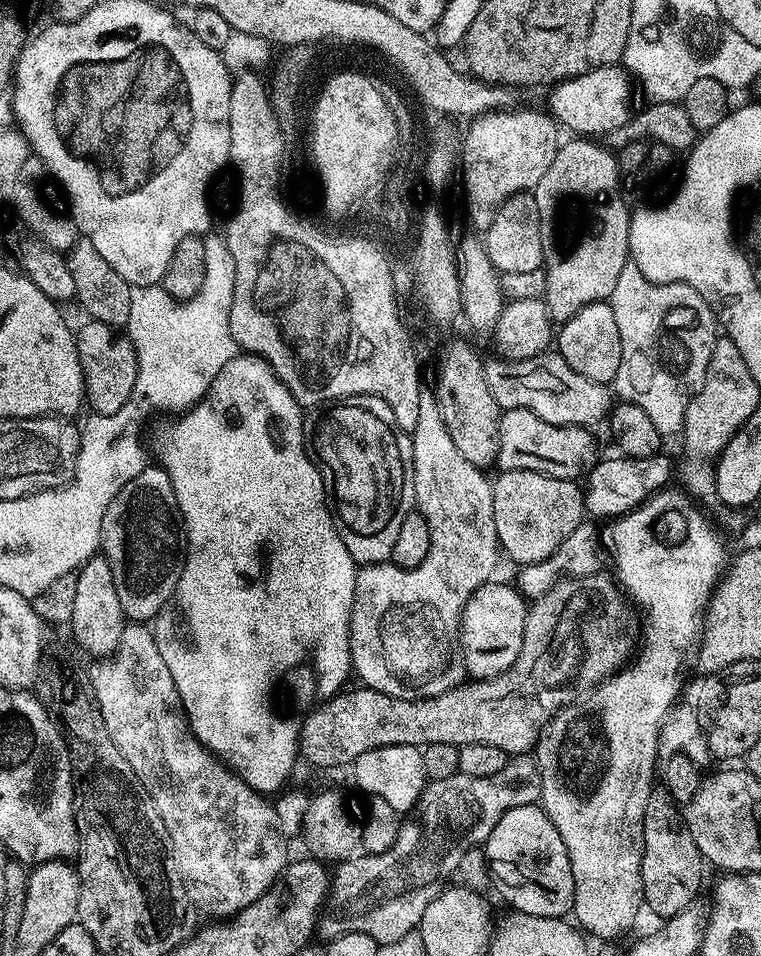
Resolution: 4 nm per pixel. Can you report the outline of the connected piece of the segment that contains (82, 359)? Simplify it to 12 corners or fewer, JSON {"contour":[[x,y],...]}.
{"contour":[[91,318],[74,335],[87,407],[118,414],[134,388],[127,335]]}

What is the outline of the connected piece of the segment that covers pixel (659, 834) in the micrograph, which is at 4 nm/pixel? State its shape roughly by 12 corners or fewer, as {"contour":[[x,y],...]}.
{"contour":[[653,787],[644,811],[644,904],[693,907],[706,861],[681,805]]}

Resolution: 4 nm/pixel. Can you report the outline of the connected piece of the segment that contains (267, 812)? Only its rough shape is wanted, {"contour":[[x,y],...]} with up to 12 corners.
{"contour":[[132,622],[92,684],[191,907],[290,863],[275,803],[200,739]]}

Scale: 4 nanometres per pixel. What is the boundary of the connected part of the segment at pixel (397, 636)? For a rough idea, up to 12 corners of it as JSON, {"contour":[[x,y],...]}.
{"contour":[[436,393],[411,432],[430,554],[356,569],[359,683],[394,698],[466,680],[460,615],[493,579],[492,480]]}

